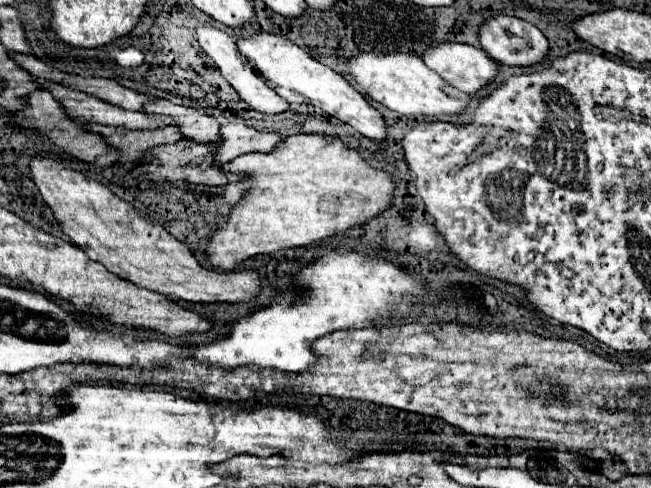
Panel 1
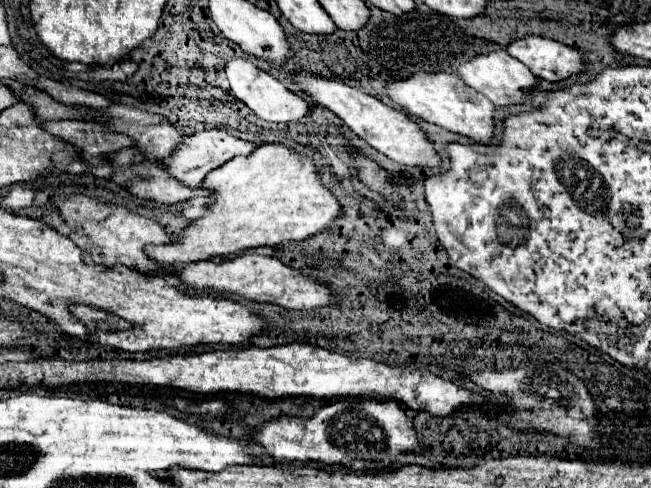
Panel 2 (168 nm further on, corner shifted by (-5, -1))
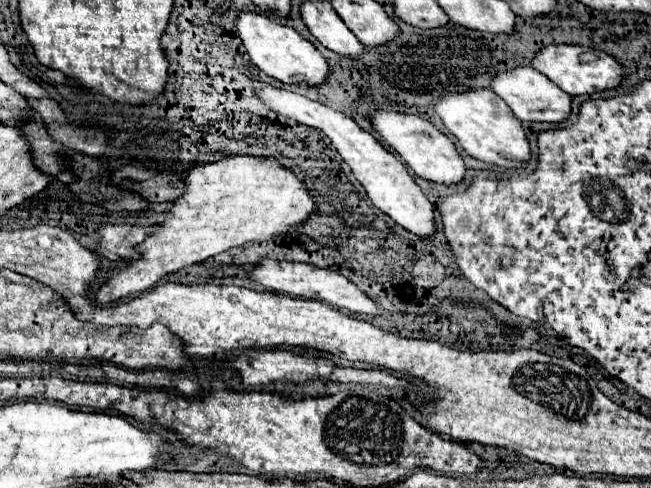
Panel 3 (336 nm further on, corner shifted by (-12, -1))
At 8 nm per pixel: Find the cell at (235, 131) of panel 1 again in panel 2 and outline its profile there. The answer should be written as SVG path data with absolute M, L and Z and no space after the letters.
M211 129L211 131L201 131L201 133L193 133L189 137L183 139L183 143L171 153L171 157L165 161L165 167L185 185L189 187L201 187L205 175L221 165L225 165L229 159L237 157L237 155L249 155L251 151L255 151L259 143L253 141L245 141L239 137L229 135L225 129Z

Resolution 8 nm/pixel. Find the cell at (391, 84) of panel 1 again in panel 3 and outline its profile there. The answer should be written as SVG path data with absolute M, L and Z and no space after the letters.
M492 89L446 95L436 103L434 109L470 157L506 169L524 167L524 163L530 159L530 145L522 123L516 119L516 115L512 115L512 109Z

